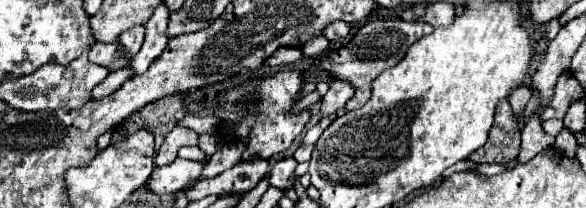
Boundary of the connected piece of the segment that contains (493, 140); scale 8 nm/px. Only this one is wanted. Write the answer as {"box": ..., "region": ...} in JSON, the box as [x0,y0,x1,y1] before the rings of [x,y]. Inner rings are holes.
{"box":[470,98,520,164],"region":[[[504,98],[502,102],[498,102],[488,142],[482,148],[478,148],[478,152],[474,152],[470,160],[476,164],[484,162],[508,164],[518,156],[518,152],[520,152],[520,128],[508,100]]]}

